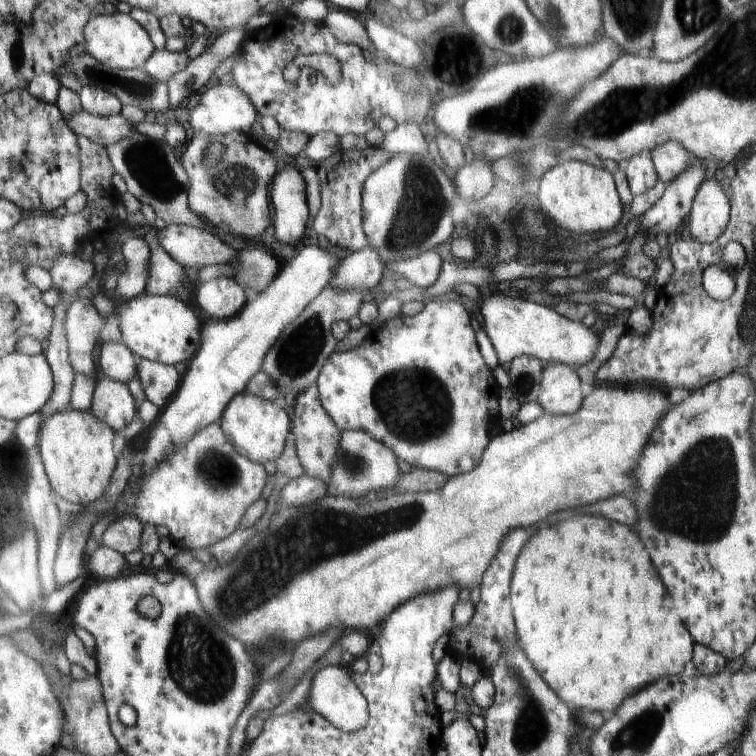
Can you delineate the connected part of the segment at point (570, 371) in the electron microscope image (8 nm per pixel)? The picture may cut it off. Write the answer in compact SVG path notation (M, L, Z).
M558 362L543 369L537 401L546 413L574 415L579 411L585 398L578 375L574 367Z

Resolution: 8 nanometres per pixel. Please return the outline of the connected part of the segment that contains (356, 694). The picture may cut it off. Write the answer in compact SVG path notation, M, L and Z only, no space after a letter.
M327 665L314 676L309 690L307 706L320 713L327 721L344 733L353 733L363 728L367 722L367 699L355 683L354 675L345 665Z

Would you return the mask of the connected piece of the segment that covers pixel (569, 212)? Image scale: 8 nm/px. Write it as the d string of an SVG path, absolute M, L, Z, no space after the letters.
M570 155L542 175L533 191L538 196L540 210L558 227L577 234L594 234L614 228L622 216L622 204L616 191L615 179L604 168L577 161Z

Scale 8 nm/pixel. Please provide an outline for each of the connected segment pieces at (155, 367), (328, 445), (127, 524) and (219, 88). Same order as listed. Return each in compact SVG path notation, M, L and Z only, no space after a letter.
M147 358L139 359L139 377L142 384L141 391L147 394L147 398L156 403L156 406L163 410L173 399L181 383L180 374L174 365L165 365Z
M312 384L312 388L308 388L308 392L303 392L302 395L297 396L292 420L294 445L305 474L321 480L327 486L331 477L332 462L334 462L342 432L331 416L328 416L320 400L319 390L316 390L314 384Z
M124 517L110 524L104 533L104 544L126 556L141 550L145 525L138 517Z
M218 84L203 94L200 94L200 102L189 111L189 124L195 132L205 132L209 134L218 134L221 136L232 136L237 133L247 133L250 126L256 122L256 107L249 96L238 85L228 86Z

